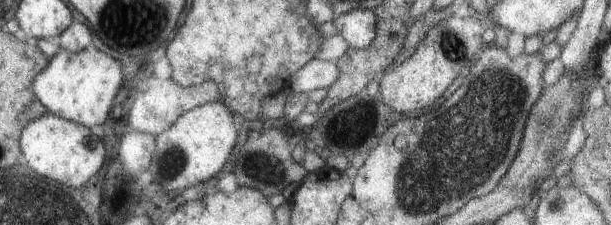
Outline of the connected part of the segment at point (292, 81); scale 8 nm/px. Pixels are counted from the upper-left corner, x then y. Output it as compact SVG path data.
M313 58L289 77L288 86L295 93L309 93L323 87L328 88L337 81L337 76L338 68L333 61Z

